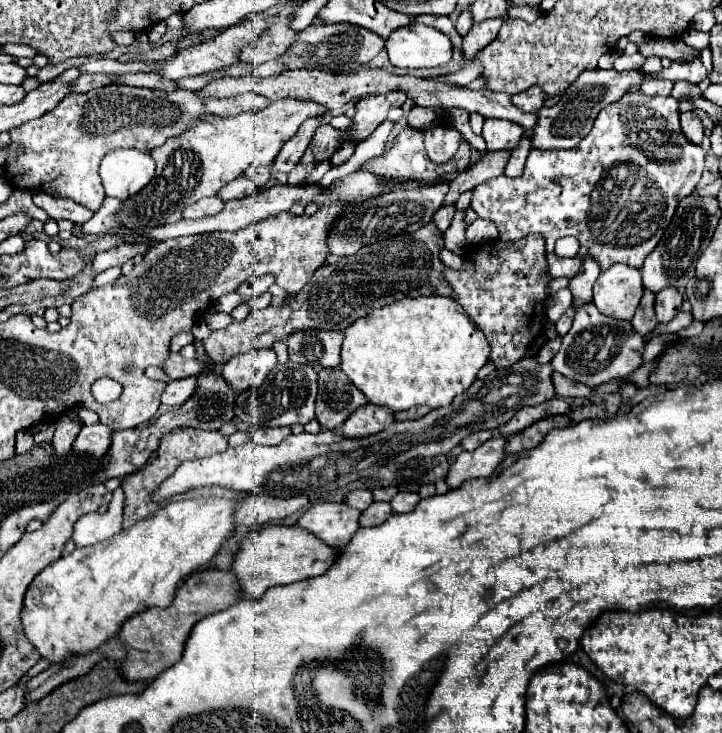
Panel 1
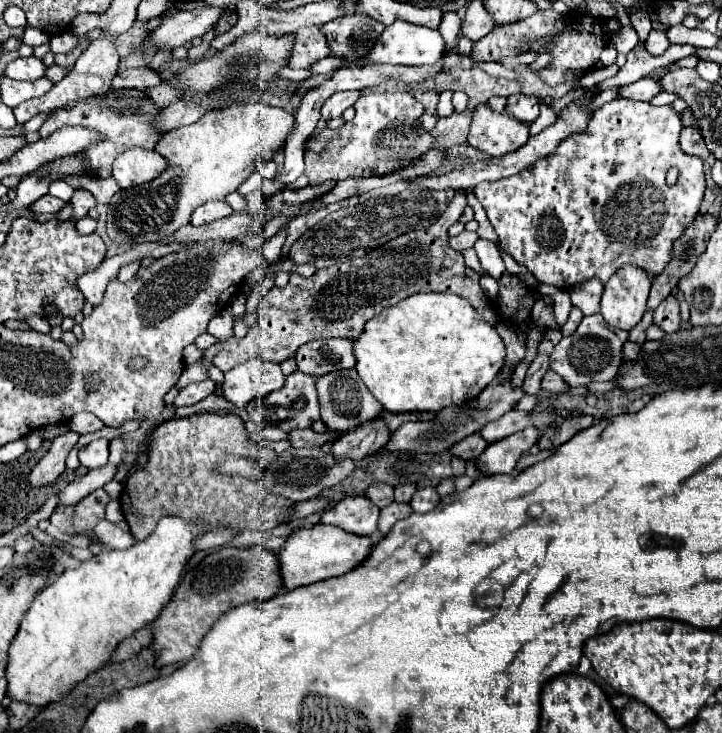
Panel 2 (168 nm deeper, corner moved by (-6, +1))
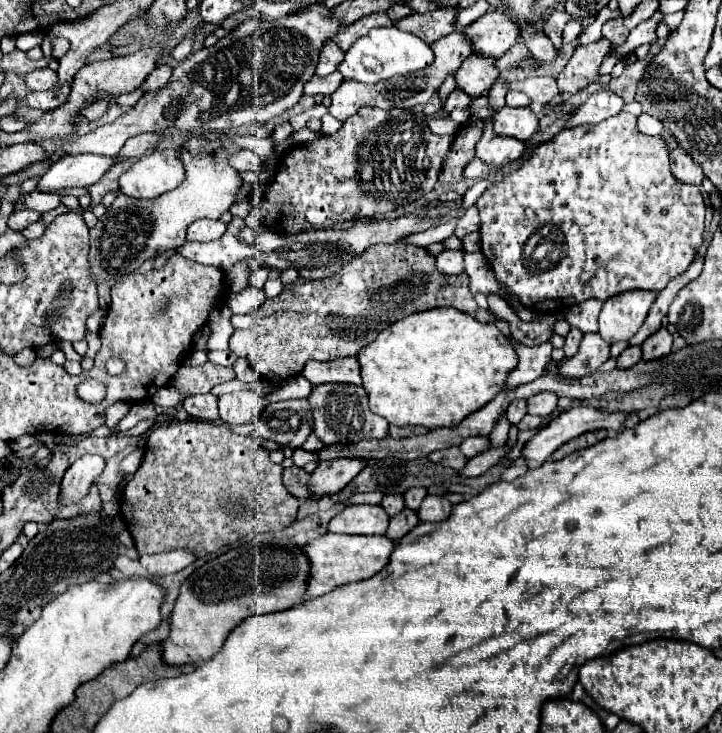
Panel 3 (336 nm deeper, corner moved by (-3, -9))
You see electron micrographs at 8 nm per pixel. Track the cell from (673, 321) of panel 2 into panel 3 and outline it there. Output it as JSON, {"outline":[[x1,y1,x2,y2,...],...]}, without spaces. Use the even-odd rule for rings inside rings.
{"outline":[[662,327,654,335,650,335,650,339,646,339,646,343,642,343,642,359,652,361,652,359,666,357,666,355,670,355,670,349,672,349,672,335,668,333,666,327]]}

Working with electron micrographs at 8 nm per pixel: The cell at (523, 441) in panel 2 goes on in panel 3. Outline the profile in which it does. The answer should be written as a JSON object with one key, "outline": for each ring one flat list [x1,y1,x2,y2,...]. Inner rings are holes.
{"outline":[[576,405,564,413,560,413,560,417,556,417,548,427,544,427,542,431,538,431,524,447,522,457,526,461,532,463,532,467,540,467,560,445,568,443,570,439,576,439,588,431,596,431,596,429,608,429,608,431,618,431,624,421,628,419,630,413,608,413,604,409,596,409,596,407,588,407,588,405]]}

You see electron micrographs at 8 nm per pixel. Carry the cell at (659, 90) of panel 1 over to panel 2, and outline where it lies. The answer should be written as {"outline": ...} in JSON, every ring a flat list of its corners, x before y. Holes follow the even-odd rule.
{"outline":[[643,77,631,85,625,85,621,91,619,91,619,97,629,97,629,99,639,99,639,101,649,101,653,99,655,95,661,93,661,85,657,79,649,79,649,77]]}

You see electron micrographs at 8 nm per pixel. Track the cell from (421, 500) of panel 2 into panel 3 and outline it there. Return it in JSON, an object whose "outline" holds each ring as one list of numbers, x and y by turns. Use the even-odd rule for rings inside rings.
{"outline":[[428,495,418,509,418,517,420,521,444,521,448,519,450,511,452,511,452,505,446,497]]}

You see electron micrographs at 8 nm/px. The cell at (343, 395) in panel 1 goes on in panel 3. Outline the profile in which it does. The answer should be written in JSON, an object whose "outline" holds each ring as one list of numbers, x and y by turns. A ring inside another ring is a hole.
{"outline":[[344,383,316,385,308,401,312,407,312,417,314,417,314,433,326,447,358,443,362,439,384,439,388,435,386,419,370,411,364,387,344,385]]}

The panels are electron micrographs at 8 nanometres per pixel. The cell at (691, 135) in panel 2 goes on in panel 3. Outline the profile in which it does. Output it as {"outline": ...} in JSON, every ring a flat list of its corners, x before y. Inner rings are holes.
{"outline":[[676,147,674,151,670,151,670,169,672,175,682,181,682,183,692,183,692,185,700,185,704,175,702,175,702,167,698,167,698,163,694,163,688,155,684,155,686,151,682,151,680,147]]}

